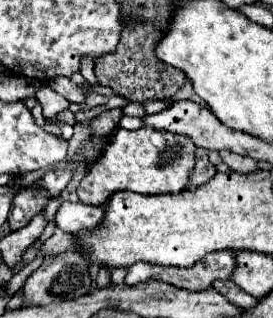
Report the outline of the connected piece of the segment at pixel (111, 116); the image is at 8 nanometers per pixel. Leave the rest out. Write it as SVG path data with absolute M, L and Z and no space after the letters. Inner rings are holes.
M117 107L117 109L109 109L109 111L103 111L101 115L97 115L93 121L91 121L91 131L97 133L97 135L109 135L111 131L115 131L119 127L119 119L123 117L123 109Z

